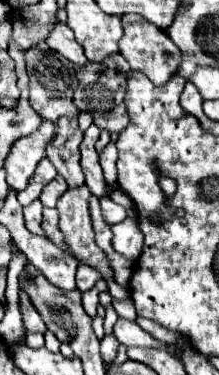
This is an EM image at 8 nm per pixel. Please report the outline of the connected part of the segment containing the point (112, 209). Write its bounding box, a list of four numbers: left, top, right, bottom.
[100,185,126,227]

